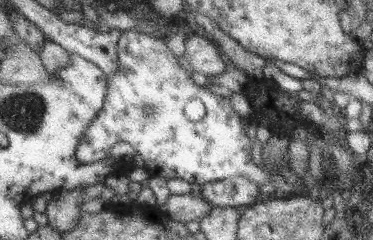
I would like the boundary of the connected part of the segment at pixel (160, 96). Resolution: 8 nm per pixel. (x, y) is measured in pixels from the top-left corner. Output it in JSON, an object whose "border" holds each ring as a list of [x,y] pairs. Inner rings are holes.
{"border":[[[134,29],[123,31],[116,42],[116,55],[118,55],[118,70],[116,70],[114,74],[110,74],[110,76],[107,77],[107,90],[104,97],[102,109],[100,109],[100,112],[96,114],[96,118],[90,121],[90,125],[86,127],[84,135],[80,137],[79,143],[78,145],[76,145],[76,158],[79,160],[80,163],[86,164],[106,161],[106,157],[110,152],[110,148],[112,148],[112,146],[114,146],[116,142],[122,141],[128,143],[135,150],[135,153],[140,154],[140,158],[144,162],[144,168],[146,169],[146,171],[148,171],[148,173],[150,173],[150,177],[159,176],[160,178],[164,178],[166,180],[170,178],[179,178],[189,184],[196,183],[201,186],[208,182],[224,180],[240,175],[240,177],[244,177],[249,182],[252,182],[253,184],[256,184],[258,186],[270,182],[271,184],[276,185],[275,191],[279,192],[280,194],[296,193],[297,191],[302,189],[296,189],[288,185],[282,174],[279,175],[269,173],[264,168],[264,166],[258,167],[253,163],[250,156],[252,138],[250,136],[246,136],[246,133],[243,131],[244,123],[242,122],[242,118],[240,118],[240,116],[233,110],[228,97],[220,97],[218,95],[212,94],[210,90],[205,86],[198,86],[194,84],[192,78],[190,78],[190,74],[183,68],[180,68],[180,64],[176,62],[176,56],[174,56],[174,54],[172,54],[172,52],[168,50],[168,46],[166,46],[164,38],[155,36],[154,34],[149,35],[139,33]],[[190,98],[198,98],[198,100],[202,100],[202,104],[204,104],[205,108],[204,118],[202,118],[202,120],[190,122],[190,120],[188,120],[188,118],[186,118],[186,116],[182,114],[182,108],[184,108],[184,104],[186,104],[186,102],[188,102]]]}

